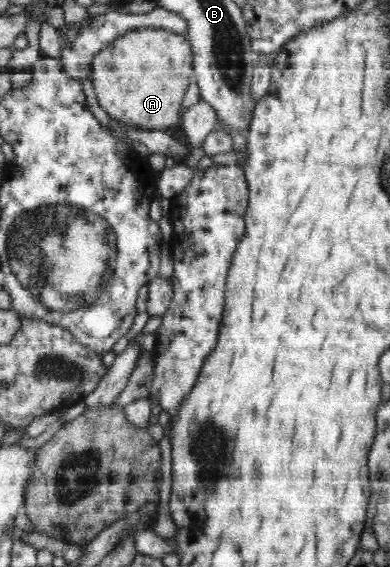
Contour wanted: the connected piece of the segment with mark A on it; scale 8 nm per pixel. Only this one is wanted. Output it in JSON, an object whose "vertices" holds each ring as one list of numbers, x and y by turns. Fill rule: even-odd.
{"vertices":[[162,28,128,30,126,34,119,36,116,42,102,48,92,62,91,72,97,102,106,110,110,119,130,132,160,132,176,126,180,122,180,110,184,110,180,104,190,86,194,70,194,54,191,47,192,44,185,35,175,34]]}

